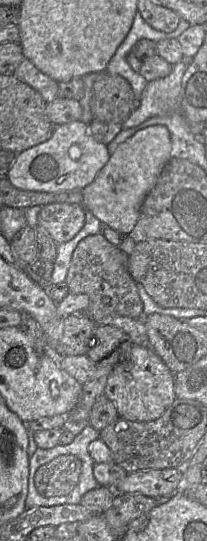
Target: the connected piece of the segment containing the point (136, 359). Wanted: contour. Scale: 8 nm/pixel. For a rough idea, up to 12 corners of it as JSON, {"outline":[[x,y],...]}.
{"outline":[[132,344],[104,395],[119,417],[154,421],[176,399],[174,373]]}

